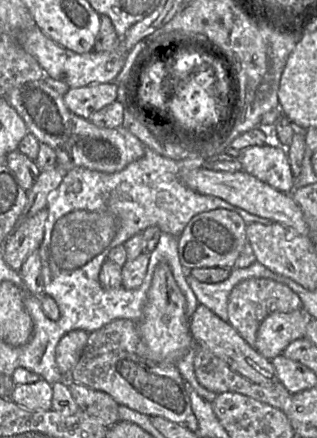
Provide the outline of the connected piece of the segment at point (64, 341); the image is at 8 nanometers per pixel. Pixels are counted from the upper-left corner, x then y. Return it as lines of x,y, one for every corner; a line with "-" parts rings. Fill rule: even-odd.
76,329
61,338
56,347
55,359
62,375
68,377
76,366
87,344
88,337
89,332

